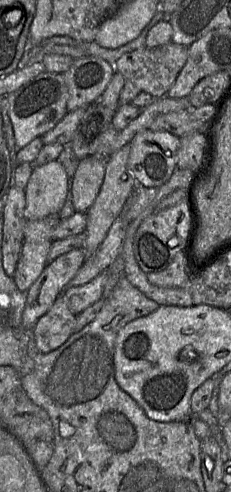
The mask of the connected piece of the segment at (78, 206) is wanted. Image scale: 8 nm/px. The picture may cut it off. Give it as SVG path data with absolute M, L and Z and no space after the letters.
M90 155L79 161L72 185L75 212L87 213L104 180L107 159Z

